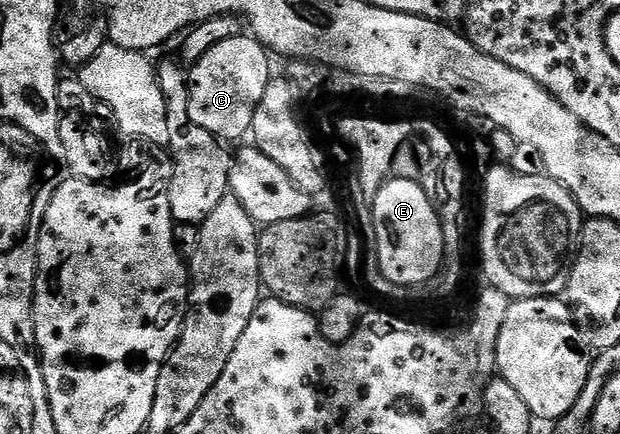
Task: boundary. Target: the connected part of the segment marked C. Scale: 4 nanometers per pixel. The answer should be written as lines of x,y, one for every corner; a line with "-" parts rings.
249,33
219,41
215,49
203,53
201,60
187,71
191,121
195,121
199,129
207,129
218,141
248,136
271,78
269,59
271,55
265,44

